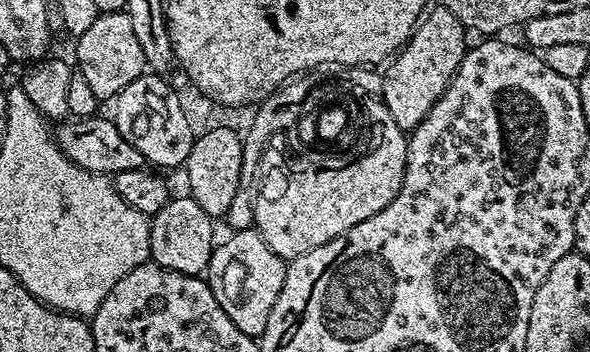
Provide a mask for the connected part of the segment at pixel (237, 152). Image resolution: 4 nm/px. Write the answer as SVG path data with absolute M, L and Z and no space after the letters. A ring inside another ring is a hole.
M210 129L207 133L199 132L194 138L194 146L184 166L186 181L190 184L189 196L204 207L204 211L215 219L225 218L228 207L232 207L232 199L236 199L236 191L243 188L242 183L242 137L234 129Z

